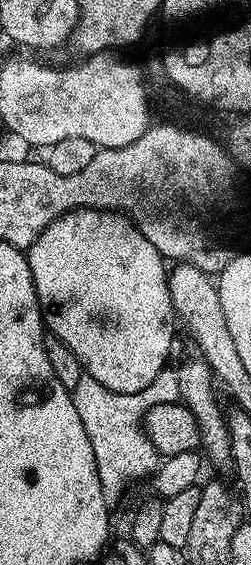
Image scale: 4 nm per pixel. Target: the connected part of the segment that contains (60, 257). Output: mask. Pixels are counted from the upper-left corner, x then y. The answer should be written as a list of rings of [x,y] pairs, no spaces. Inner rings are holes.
[[[82,207],[78,211],[71,211],[62,217],[58,217],[40,234],[38,241],[34,241],[32,247],[27,248],[30,273],[33,275],[34,289],[40,302],[40,313],[44,316],[44,326],[51,334],[54,334],[66,345],[70,345],[74,357],[84,367],[84,374],[94,377],[98,385],[106,385],[114,393],[138,393],[143,387],[148,387],[158,377],[158,373],[165,370],[168,354],[172,351],[172,321],[174,312],[172,309],[170,289],[168,288],[169,268],[163,255],[146,241],[146,237],[136,224],[123,213],[115,211],[96,211],[93,207]]]

